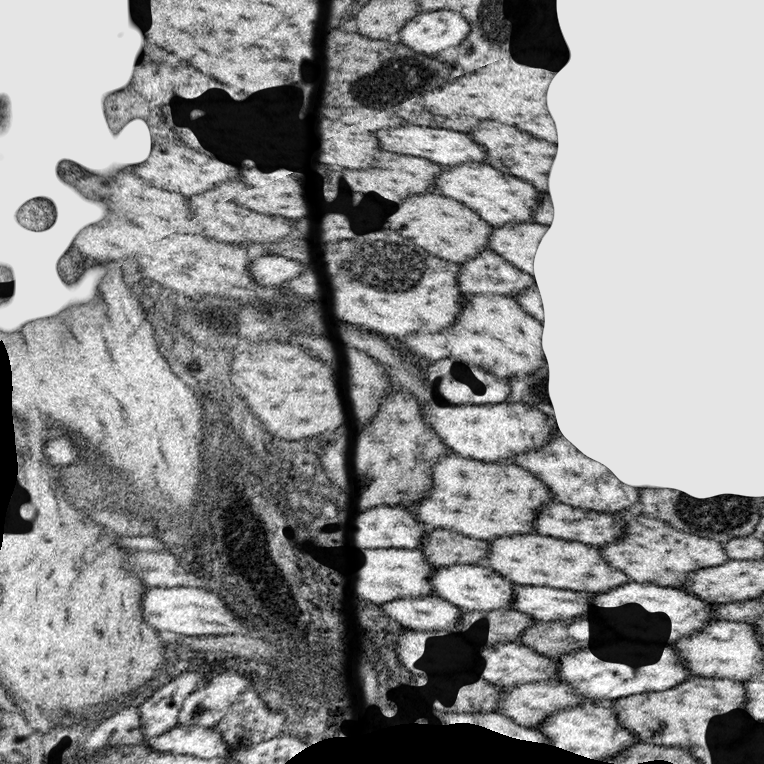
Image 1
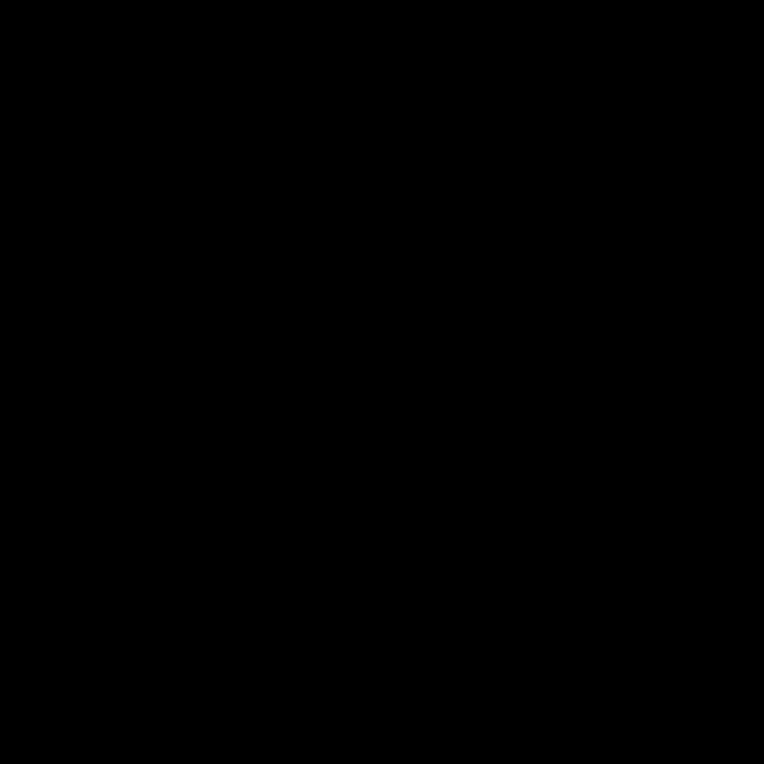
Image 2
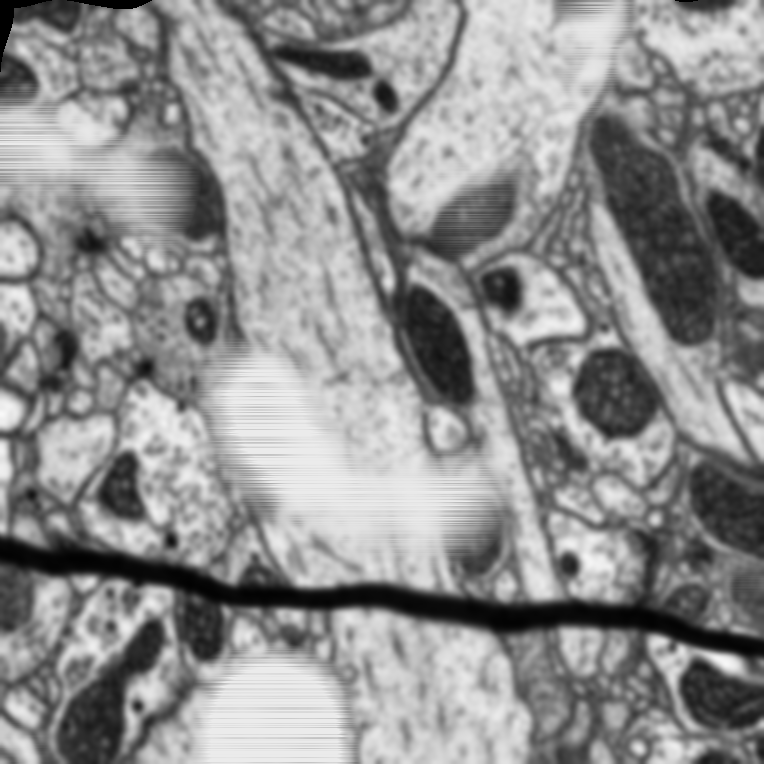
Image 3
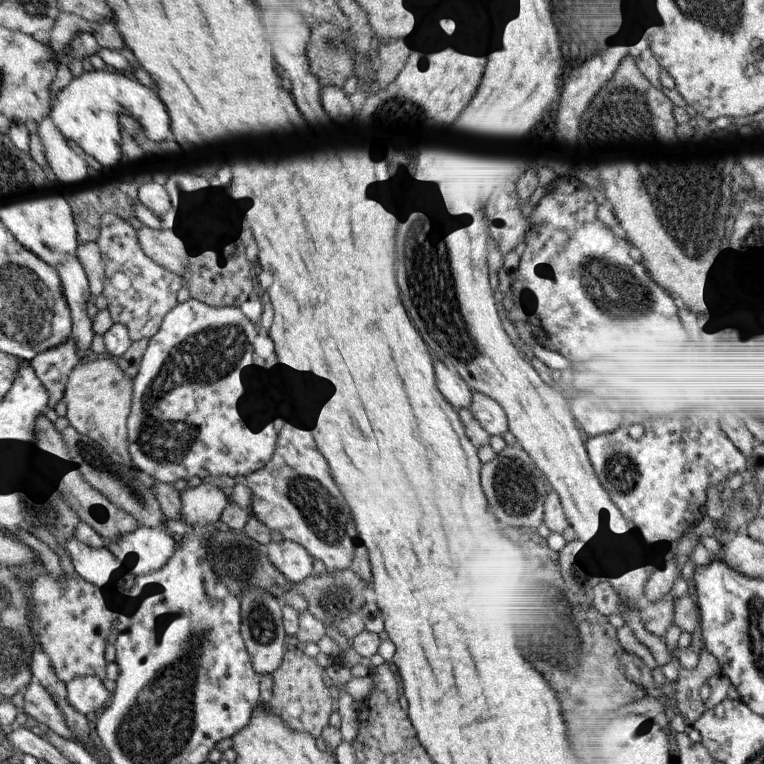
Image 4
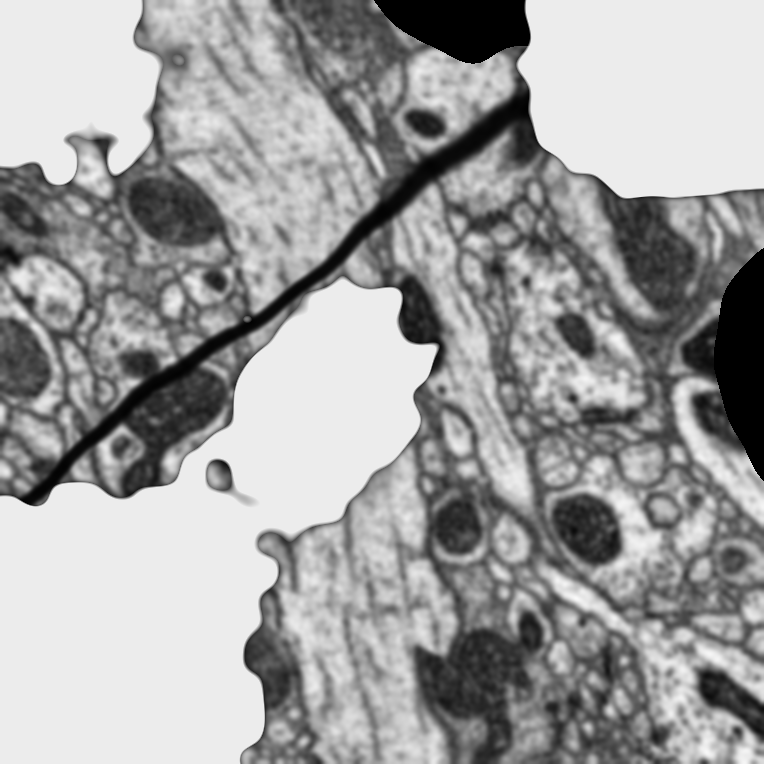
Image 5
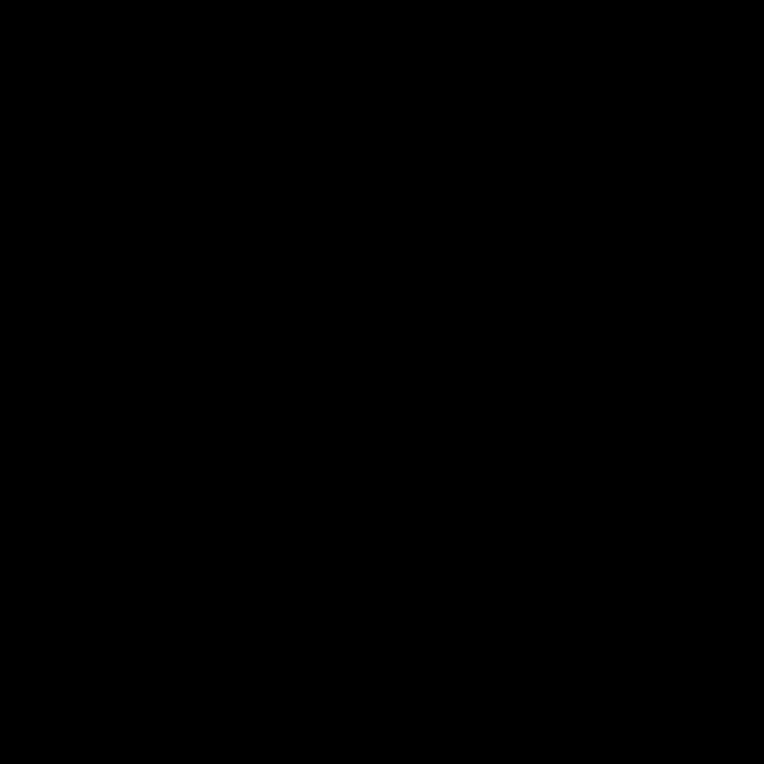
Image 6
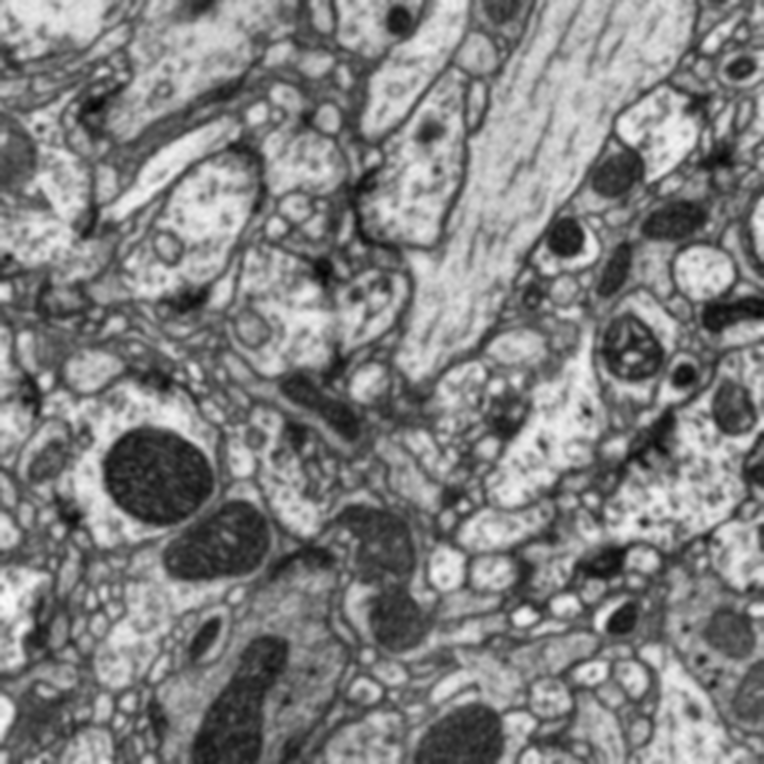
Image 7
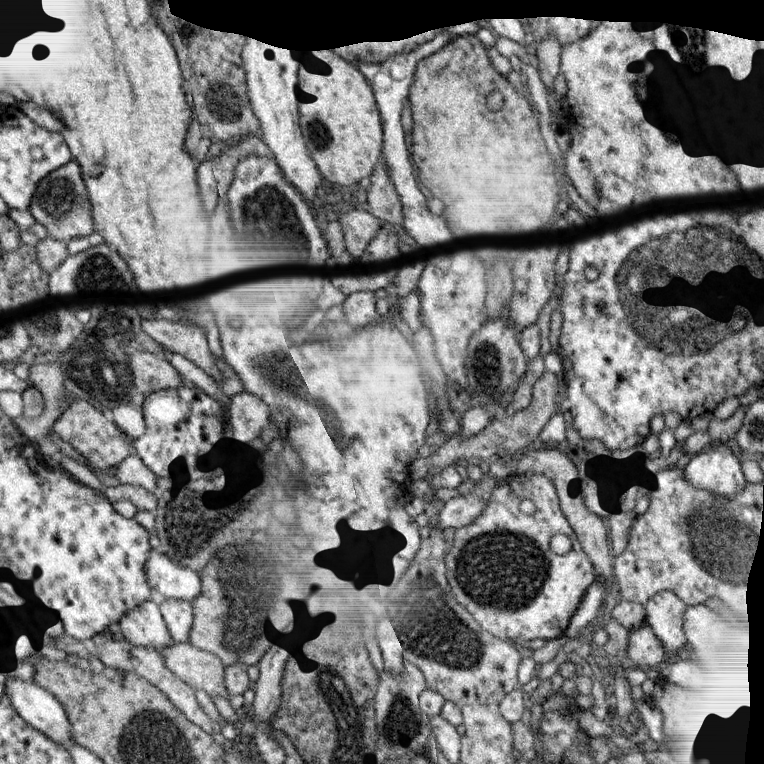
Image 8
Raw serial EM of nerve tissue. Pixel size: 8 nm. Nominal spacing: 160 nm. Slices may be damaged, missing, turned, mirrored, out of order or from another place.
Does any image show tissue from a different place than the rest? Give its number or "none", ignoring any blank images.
1

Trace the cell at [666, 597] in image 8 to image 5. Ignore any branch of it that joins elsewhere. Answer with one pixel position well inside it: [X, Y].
[756, 607]

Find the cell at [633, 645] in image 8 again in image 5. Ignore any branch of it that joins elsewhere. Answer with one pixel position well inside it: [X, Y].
[728, 627]

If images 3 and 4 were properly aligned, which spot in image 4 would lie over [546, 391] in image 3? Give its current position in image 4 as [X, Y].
[544, 322]

